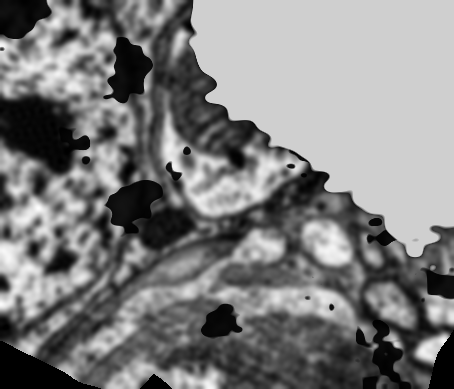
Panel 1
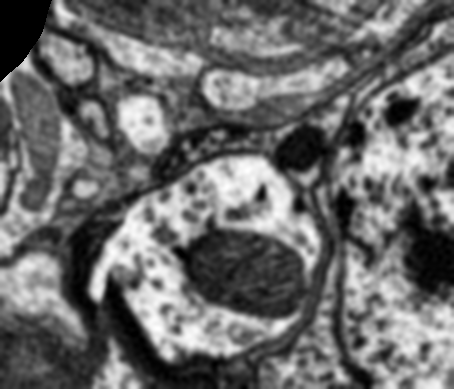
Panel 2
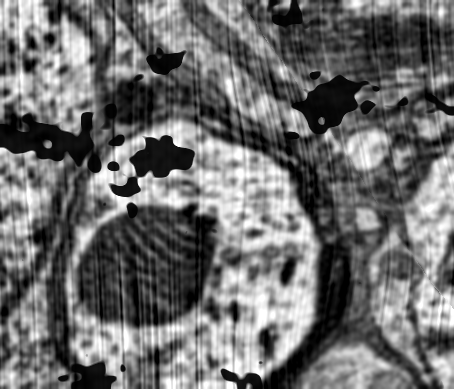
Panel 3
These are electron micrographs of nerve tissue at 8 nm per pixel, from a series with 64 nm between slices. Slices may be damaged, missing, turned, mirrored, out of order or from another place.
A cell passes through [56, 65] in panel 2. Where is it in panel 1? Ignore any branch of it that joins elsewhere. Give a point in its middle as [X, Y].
[389, 302]

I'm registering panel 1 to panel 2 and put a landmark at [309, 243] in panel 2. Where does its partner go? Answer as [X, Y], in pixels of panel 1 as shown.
[166, 145]

